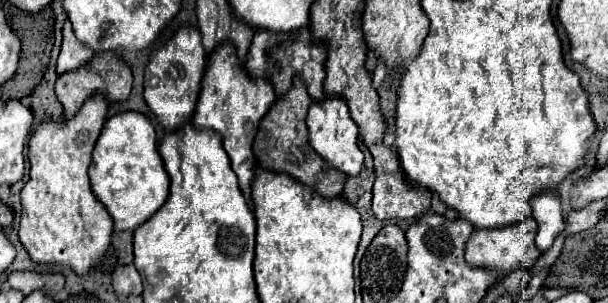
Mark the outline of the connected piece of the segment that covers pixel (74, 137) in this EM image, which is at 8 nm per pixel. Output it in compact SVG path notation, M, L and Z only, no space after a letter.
M88 98L82 110L68 122L44 122L30 136L30 180L22 188L22 220L20 220L20 242L28 250L32 262L36 264L62 264L70 266L78 276L86 276L96 262L102 260L112 244L114 222L104 204L94 198L88 178L88 166L92 162L92 152L100 136L102 124L106 120L108 102L104 98Z

